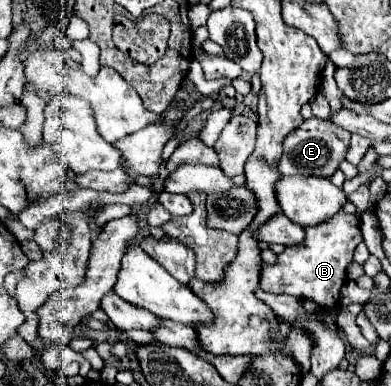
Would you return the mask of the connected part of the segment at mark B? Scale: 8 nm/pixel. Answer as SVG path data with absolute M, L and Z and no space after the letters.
M340 213L334 215L326 223L316 227L306 227L304 245L286 247L284 253L278 255L274 265L266 265L262 269L260 287L266 293L288 293L298 299L312 299L318 307L338 307L340 305L340 287L346 283L346 269L352 263L352 253L356 245L362 241L360 225L356 215Z

